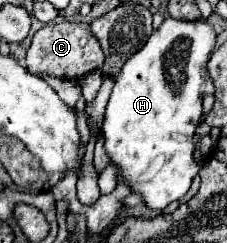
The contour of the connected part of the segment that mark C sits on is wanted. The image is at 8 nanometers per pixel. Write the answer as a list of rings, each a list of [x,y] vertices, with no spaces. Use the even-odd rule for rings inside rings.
[[[60,22],[60,24],[46,24],[40,28],[26,54],[26,70],[32,74],[50,74],[56,78],[66,78],[66,80],[76,80],[82,82],[84,76],[90,72],[102,68],[104,64],[104,52],[96,40],[96,36],[90,32],[86,22]]]

